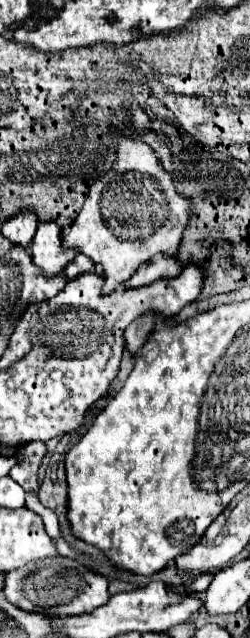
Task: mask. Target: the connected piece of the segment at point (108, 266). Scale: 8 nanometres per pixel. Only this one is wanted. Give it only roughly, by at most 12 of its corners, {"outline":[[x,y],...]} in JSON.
{"outline":[[108,127],[110,171],[64,229],[106,277],[178,253],[194,201],[156,151]]}

